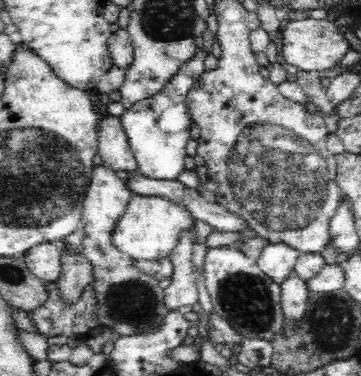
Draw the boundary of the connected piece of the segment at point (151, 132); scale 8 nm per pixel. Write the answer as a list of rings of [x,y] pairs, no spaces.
[[[199,39],[198,50],[194,58],[180,66],[180,70],[150,98],[135,102],[130,108],[125,109],[120,117],[120,122],[129,138],[129,147],[134,152],[138,173],[148,178],[174,180],[185,169],[186,142],[190,140],[191,119],[186,101],[194,83],[205,73],[204,58],[208,52],[204,51],[203,41]]]

